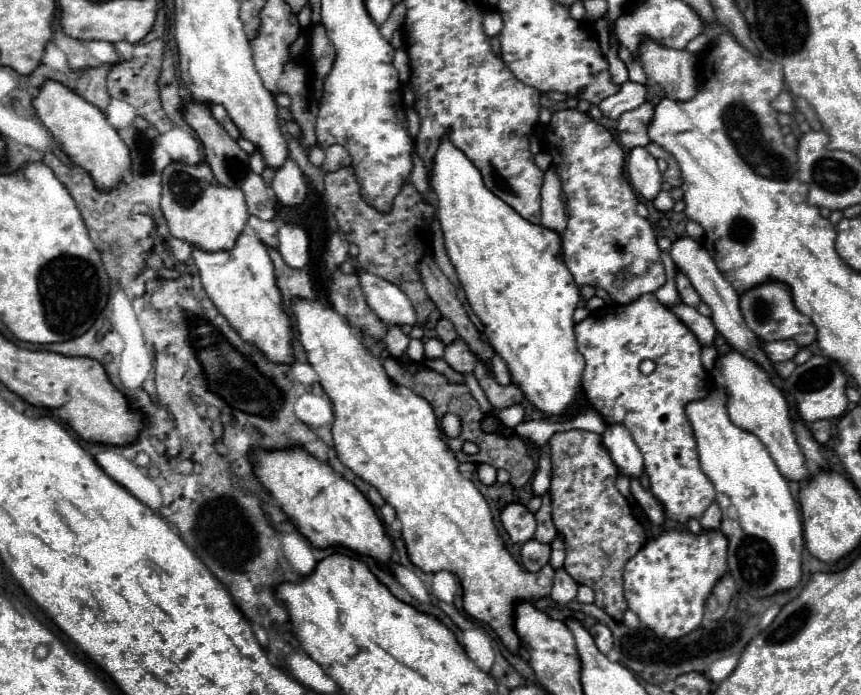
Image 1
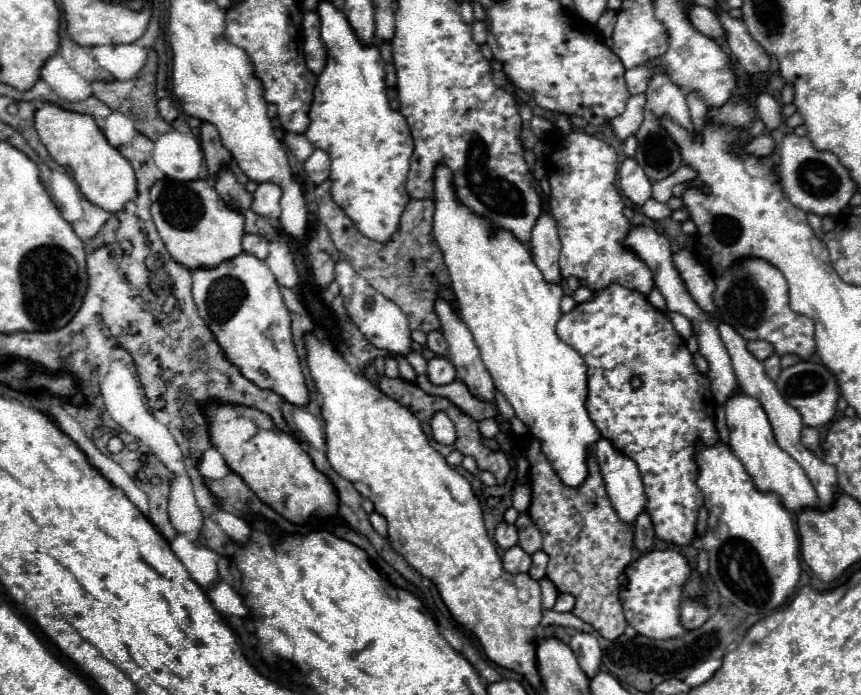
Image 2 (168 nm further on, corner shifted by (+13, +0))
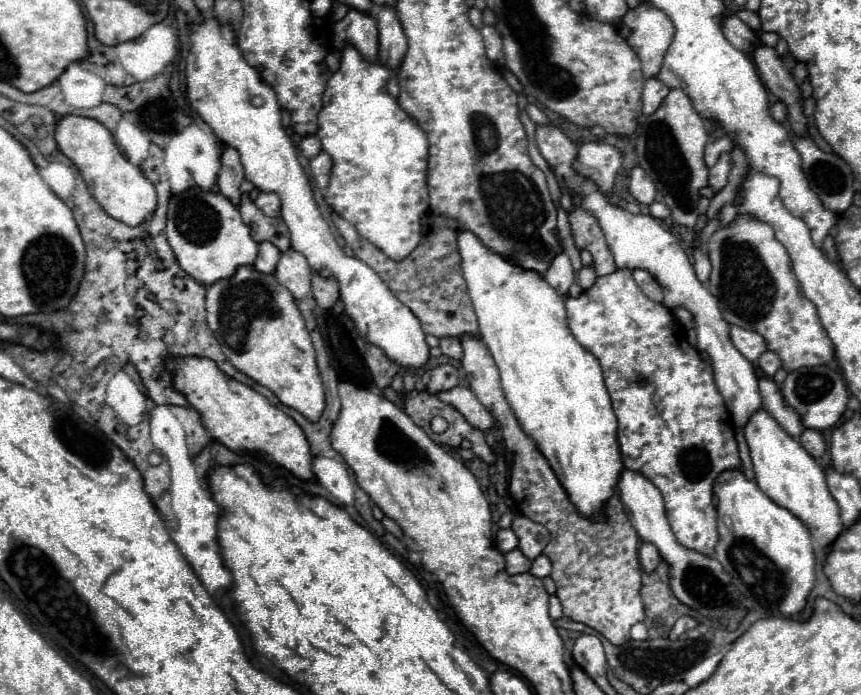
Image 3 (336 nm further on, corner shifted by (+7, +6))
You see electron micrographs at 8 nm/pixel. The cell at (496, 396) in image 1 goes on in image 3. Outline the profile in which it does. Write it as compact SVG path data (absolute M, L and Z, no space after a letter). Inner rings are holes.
M456 386L448 392L440 392L438 398L446 404L452 404L458 412L480 412L482 416L488 414L488 410L478 402L478 398L468 386Z

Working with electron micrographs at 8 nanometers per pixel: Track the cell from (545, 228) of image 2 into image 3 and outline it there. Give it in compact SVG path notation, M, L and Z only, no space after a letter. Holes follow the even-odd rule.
M566 252L558 254L552 262L552 266L548 268L548 272L544 274L544 280L560 294L560 296L568 296L568 288L574 282L574 270L570 264L570 258Z

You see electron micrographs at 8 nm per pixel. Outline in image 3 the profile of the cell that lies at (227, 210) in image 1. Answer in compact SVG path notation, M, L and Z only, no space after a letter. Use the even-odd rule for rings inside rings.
M190 188L188 192L172 196L166 236L180 268L202 286L210 286L216 280L230 280L238 266L252 266L258 256L258 244L252 240L250 228L242 222L238 208L220 192Z

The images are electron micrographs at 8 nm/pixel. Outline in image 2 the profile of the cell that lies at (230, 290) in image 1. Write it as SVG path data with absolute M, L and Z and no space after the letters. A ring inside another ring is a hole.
M242 252L236 258L230 258L228 262L214 266L212 270L196 268L196 270L192 270L192 294L194 294L194 302L198 306L200 316L206 320L206 324L214 332L226 358L232 364L236 364L248 380L252 380L260 388L274 390L290 404L306 404L308 402L308 390L306 390L298 354L296 354L296 348L292 342L290 312L286 310L282 294L278 290L278 282L276 282L276 278L272 278L272 272L268 270L268 266L264 266L264 260L256 258L254 254Z

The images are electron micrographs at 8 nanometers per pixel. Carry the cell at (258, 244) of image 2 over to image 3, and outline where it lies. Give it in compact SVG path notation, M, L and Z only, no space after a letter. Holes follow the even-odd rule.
M262 242L254 268L258 268L258 272L262 272L262 274L274 274L274 264L278 264L278 256L280 256L280 252L278 252L278 248L274 248L274 244Z

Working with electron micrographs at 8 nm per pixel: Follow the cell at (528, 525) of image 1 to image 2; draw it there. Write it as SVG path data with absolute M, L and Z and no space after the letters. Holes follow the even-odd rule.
M500 522L496 526L496 532L494 532L494 540L498 542L500 548L508 550L512 546L518 544L518 530L514 524L508 524L508 522Z

